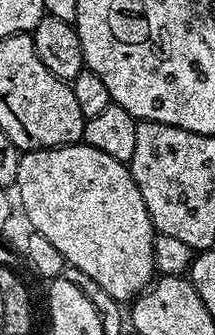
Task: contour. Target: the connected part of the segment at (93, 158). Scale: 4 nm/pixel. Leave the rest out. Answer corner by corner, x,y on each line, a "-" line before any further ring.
84,142
69,144
63,148
37,148
35,152
23,151
20,155
16,191
18,191
18,196
16,192
17,203
18,200
22,203
22,212
26,215
27,222
31,224
29,227
33,231
44,234
44,238
48,238
48,242
52,242
52,246
56,246
56,250
60,250
67,265
76,269
77,272
88,274
88,278
92,278
92,282
96,282
96,286
100,286
100,290
107,292
114,300
130,302
141,296
150,287
156,276
154,270
154,238
156,235
154,223
150,220
148,206
144,206
144,198
140,198
140,186
136,186
129,167
123,161
108,158
108,154
103,154
100,150
96,150

